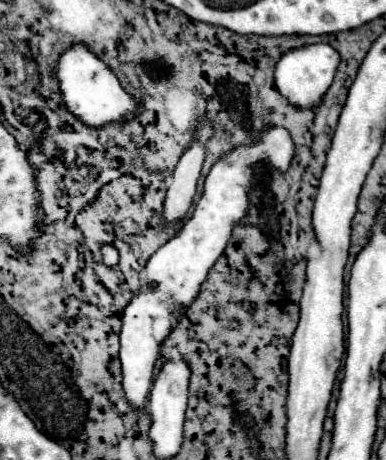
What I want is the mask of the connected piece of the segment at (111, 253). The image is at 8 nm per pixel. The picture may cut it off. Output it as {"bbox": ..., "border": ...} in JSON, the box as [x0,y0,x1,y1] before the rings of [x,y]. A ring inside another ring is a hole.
{"bbox":[100,244,120,268],"border":[[[102,244],[102,246],[100,246],[100,254],[102,254],[104,266],[112,268],[112,266],[118,264],[118,258],[120,258],[120,256],[118,256],[118,250],[116,250],[114,244]]]}

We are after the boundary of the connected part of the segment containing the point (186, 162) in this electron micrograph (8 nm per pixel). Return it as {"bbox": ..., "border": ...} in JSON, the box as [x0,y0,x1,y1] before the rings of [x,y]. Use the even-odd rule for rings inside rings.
{"bbox":[164,122,212,228],"border":[[[206,122],[204,126],[198,128],[196,142],[182,154],[172,174],[172,184],[168,188],[166,202],[164,202],[164,228],[170,228],[182,222],[182,218],[190,210],[196,194],[196,182],[200,178],[200,168],[204,162],[206,142],[210,138],[212,138],[212,124]]]}

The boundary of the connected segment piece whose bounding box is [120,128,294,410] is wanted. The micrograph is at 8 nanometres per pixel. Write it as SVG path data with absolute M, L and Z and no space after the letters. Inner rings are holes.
M270 128L262 132L260 142L256 142L254 146L240 146L238 150L232 150L230 154L222 156L206 176L204 194L196 202L194 216L184 222L176 238L168 240L150 256L146 268L142 270L142 290L126 306L122 318L124 324L120 332L122 388L126 400L136 410L144 410L148 404L154 364L160 356L162 342L170 334L172 326L178 322L178 314L174 314L174 310L178 306L188 306L196 298L200 284L206 280L208 270L224 252L234 222L242 218L242 214L246 214L246 186L250 186L250 178L254 172L252 168L256 164L270 162L276 168L286 170L286 166L290 166L292 156L294 144L290 142L290 134L284 128ZM150 282L154 282L156 288L148 288Z

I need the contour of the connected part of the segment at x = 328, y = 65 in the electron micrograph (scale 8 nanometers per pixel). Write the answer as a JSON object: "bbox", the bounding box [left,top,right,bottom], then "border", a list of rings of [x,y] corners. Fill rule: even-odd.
{"bbox":[274,44,340,110],"border":[[[312,44],[302,50],[290,50],[276,64],[274,72],[276,90],[290,102],[290,106],[298,110],[314,110],[320,106],[322,96],[328,92],[338,62],[340,62],[338,52],[328,44]]]}

